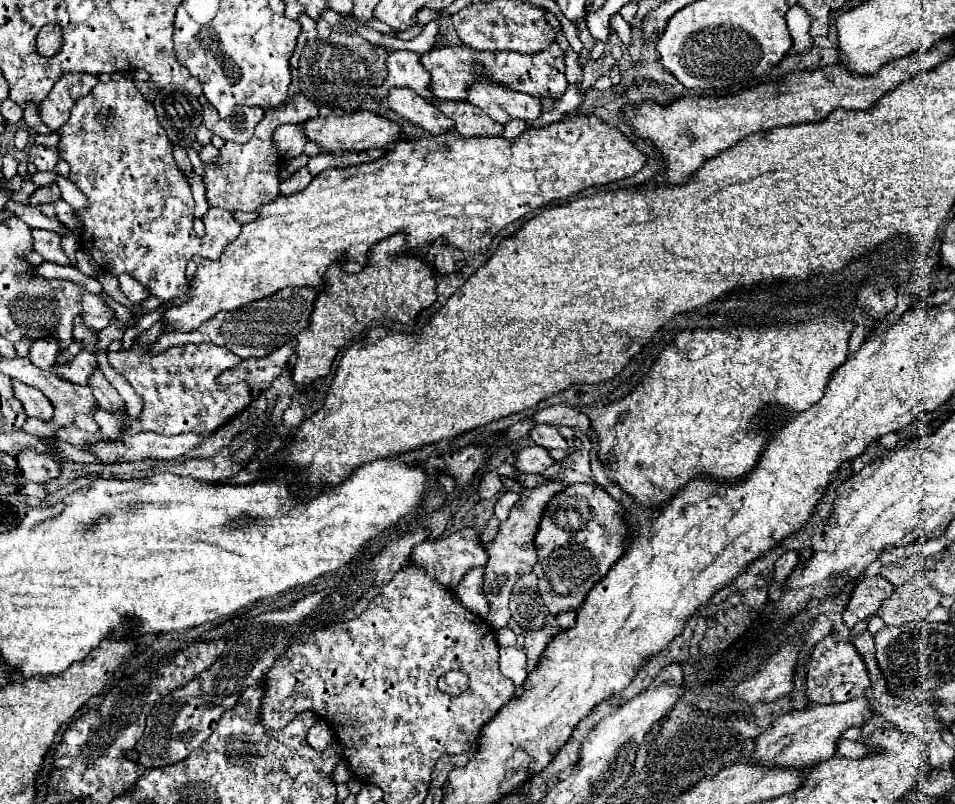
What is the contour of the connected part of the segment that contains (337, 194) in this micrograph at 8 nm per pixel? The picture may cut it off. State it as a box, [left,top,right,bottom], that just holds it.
[164,115,648,331]

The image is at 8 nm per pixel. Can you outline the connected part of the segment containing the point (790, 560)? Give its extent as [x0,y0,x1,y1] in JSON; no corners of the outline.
[774,549,798,583]

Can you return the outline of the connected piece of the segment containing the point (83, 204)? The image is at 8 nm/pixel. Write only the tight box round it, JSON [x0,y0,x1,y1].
[56,175,88,211]

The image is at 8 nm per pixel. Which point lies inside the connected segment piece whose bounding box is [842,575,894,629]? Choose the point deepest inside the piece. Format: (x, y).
(869, 593)

